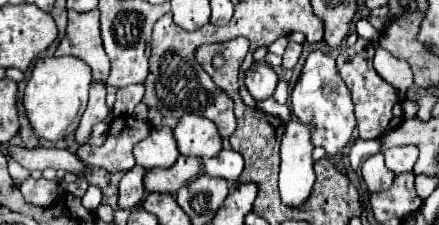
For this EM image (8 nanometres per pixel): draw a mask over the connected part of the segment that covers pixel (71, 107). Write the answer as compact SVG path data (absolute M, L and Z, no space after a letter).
M41 57L31 69L31 77L27 81L23 105L27 111L27 119L39 139L47 139L57 143L73 133L79 117L87 107L87 91L91 83L91 67L85 61L75 57Z

